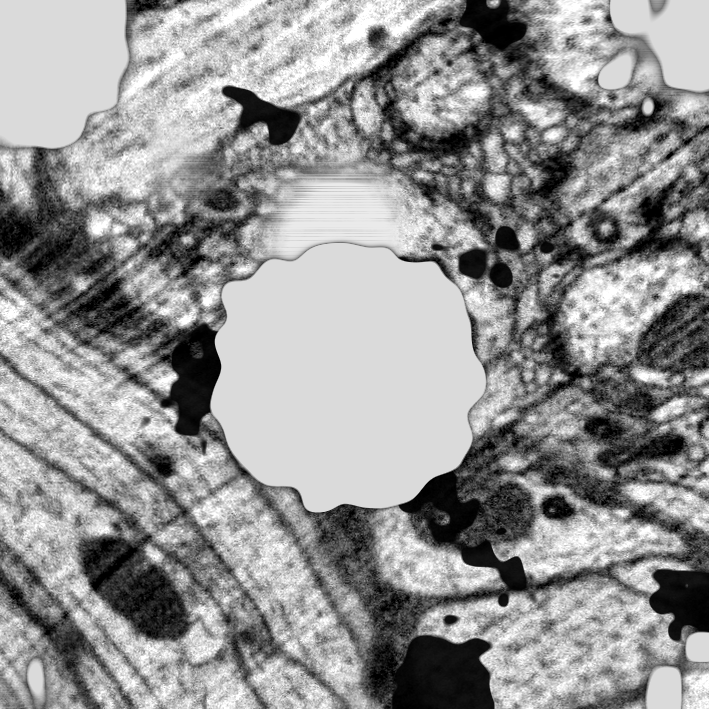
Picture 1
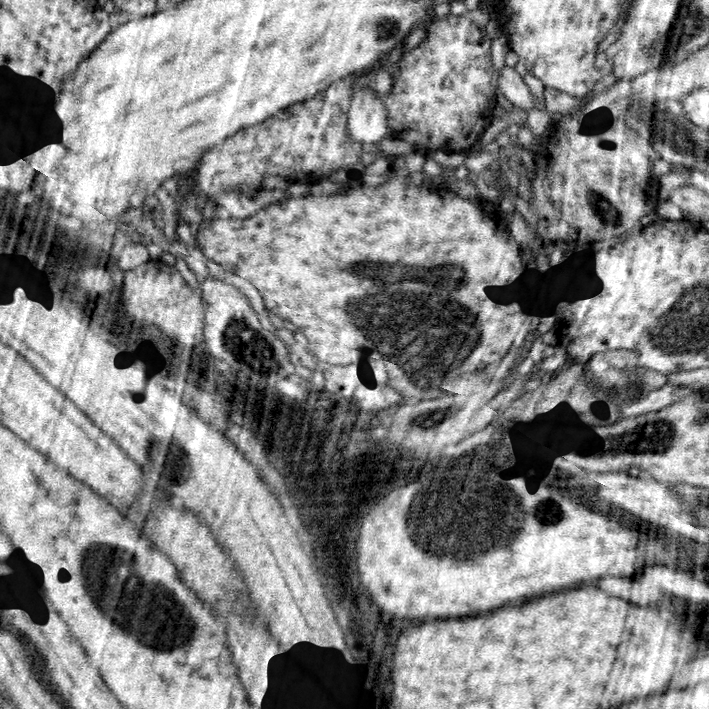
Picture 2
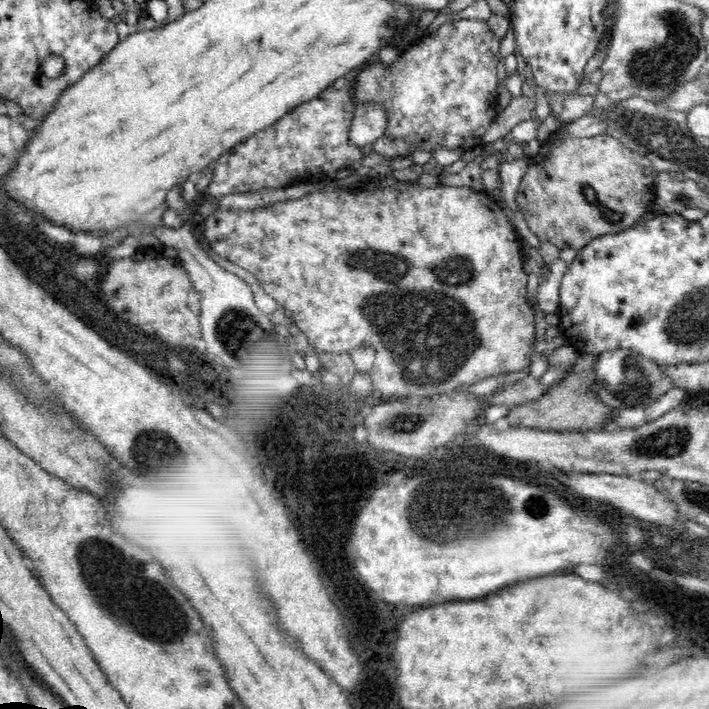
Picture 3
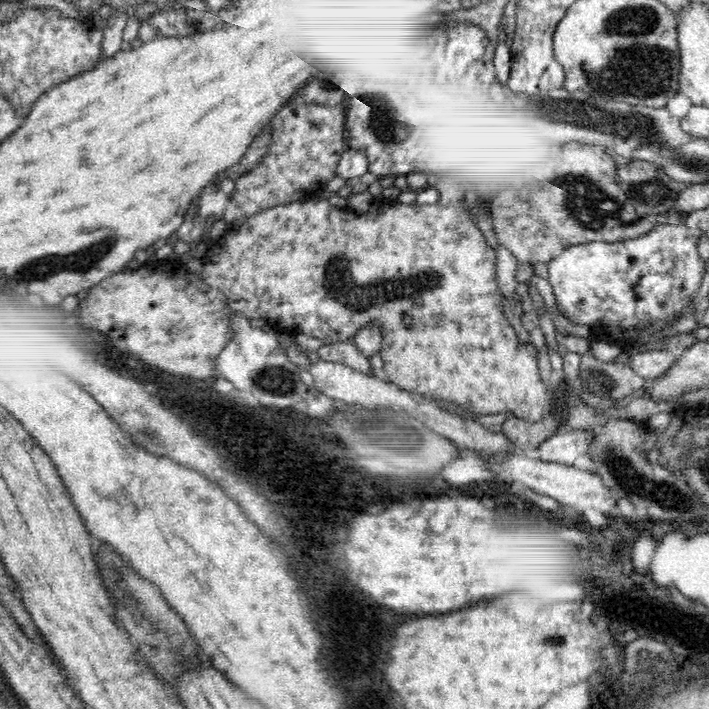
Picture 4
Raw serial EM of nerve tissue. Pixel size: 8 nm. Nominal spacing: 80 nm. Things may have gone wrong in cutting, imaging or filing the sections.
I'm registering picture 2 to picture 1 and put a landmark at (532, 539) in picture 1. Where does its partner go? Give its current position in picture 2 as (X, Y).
(532, 549)

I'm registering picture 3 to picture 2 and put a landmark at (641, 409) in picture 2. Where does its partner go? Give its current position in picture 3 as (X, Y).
(656, 415)

